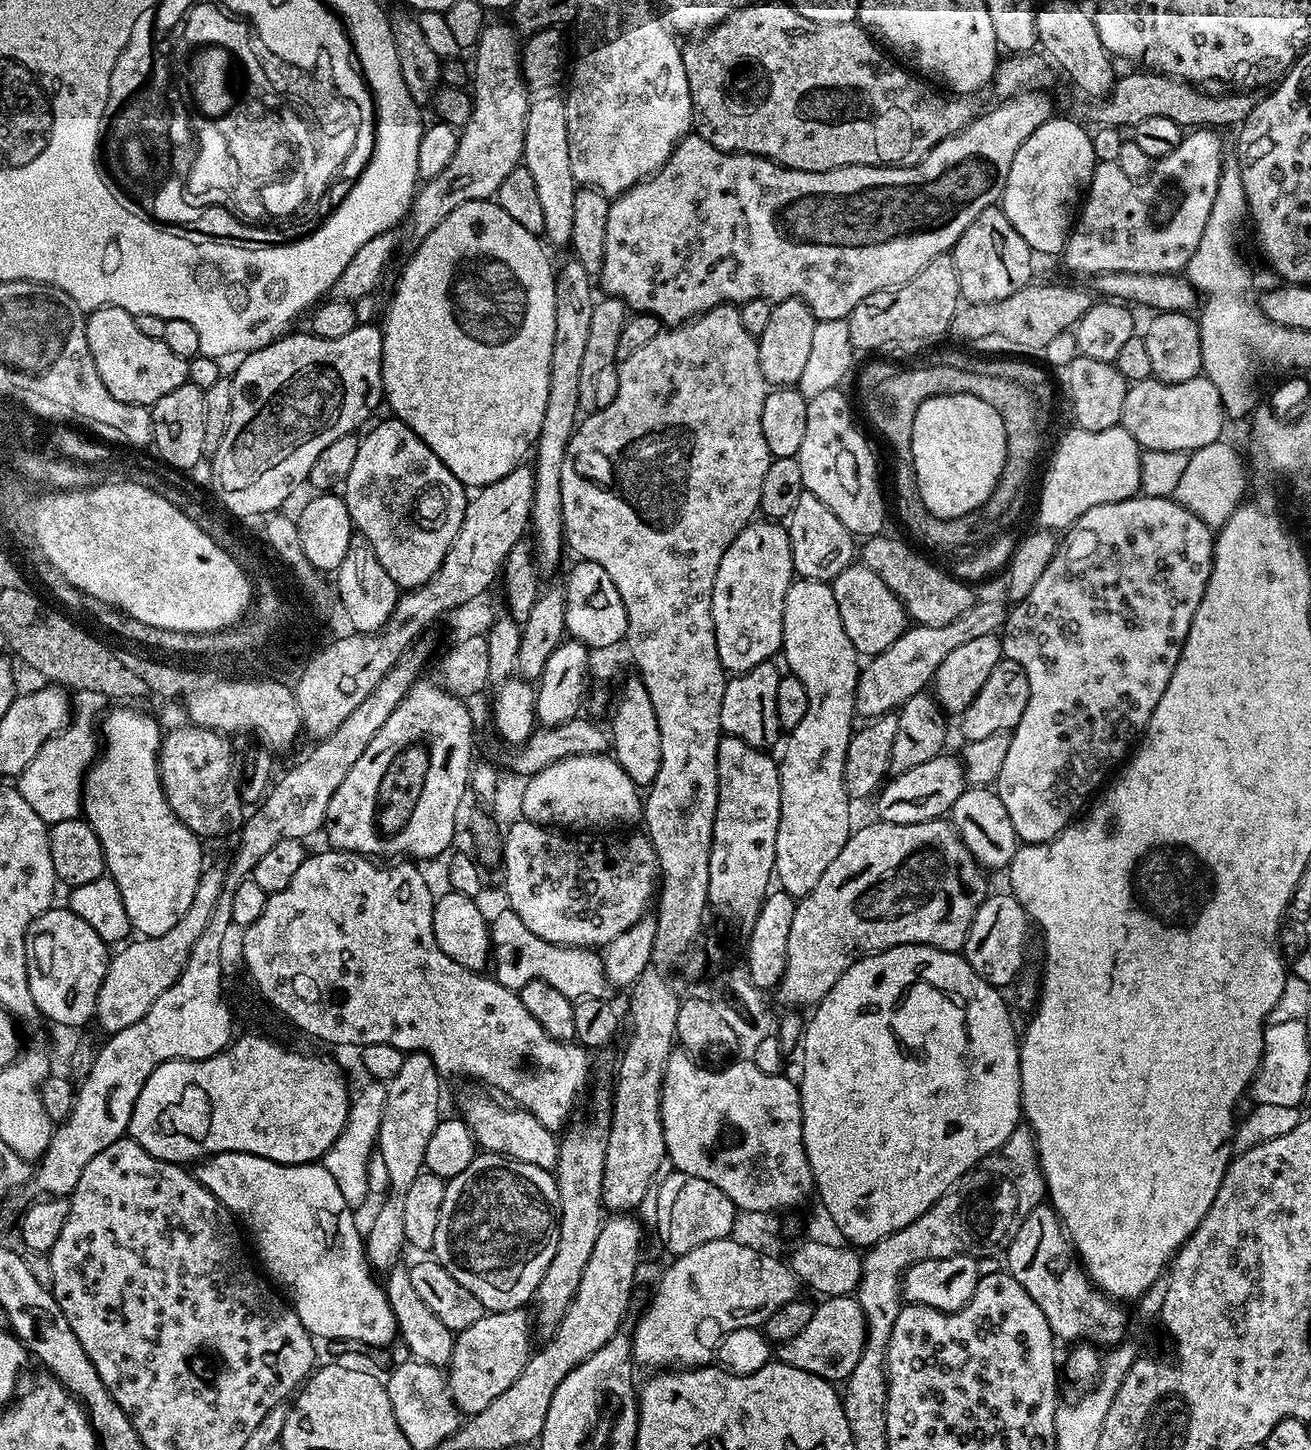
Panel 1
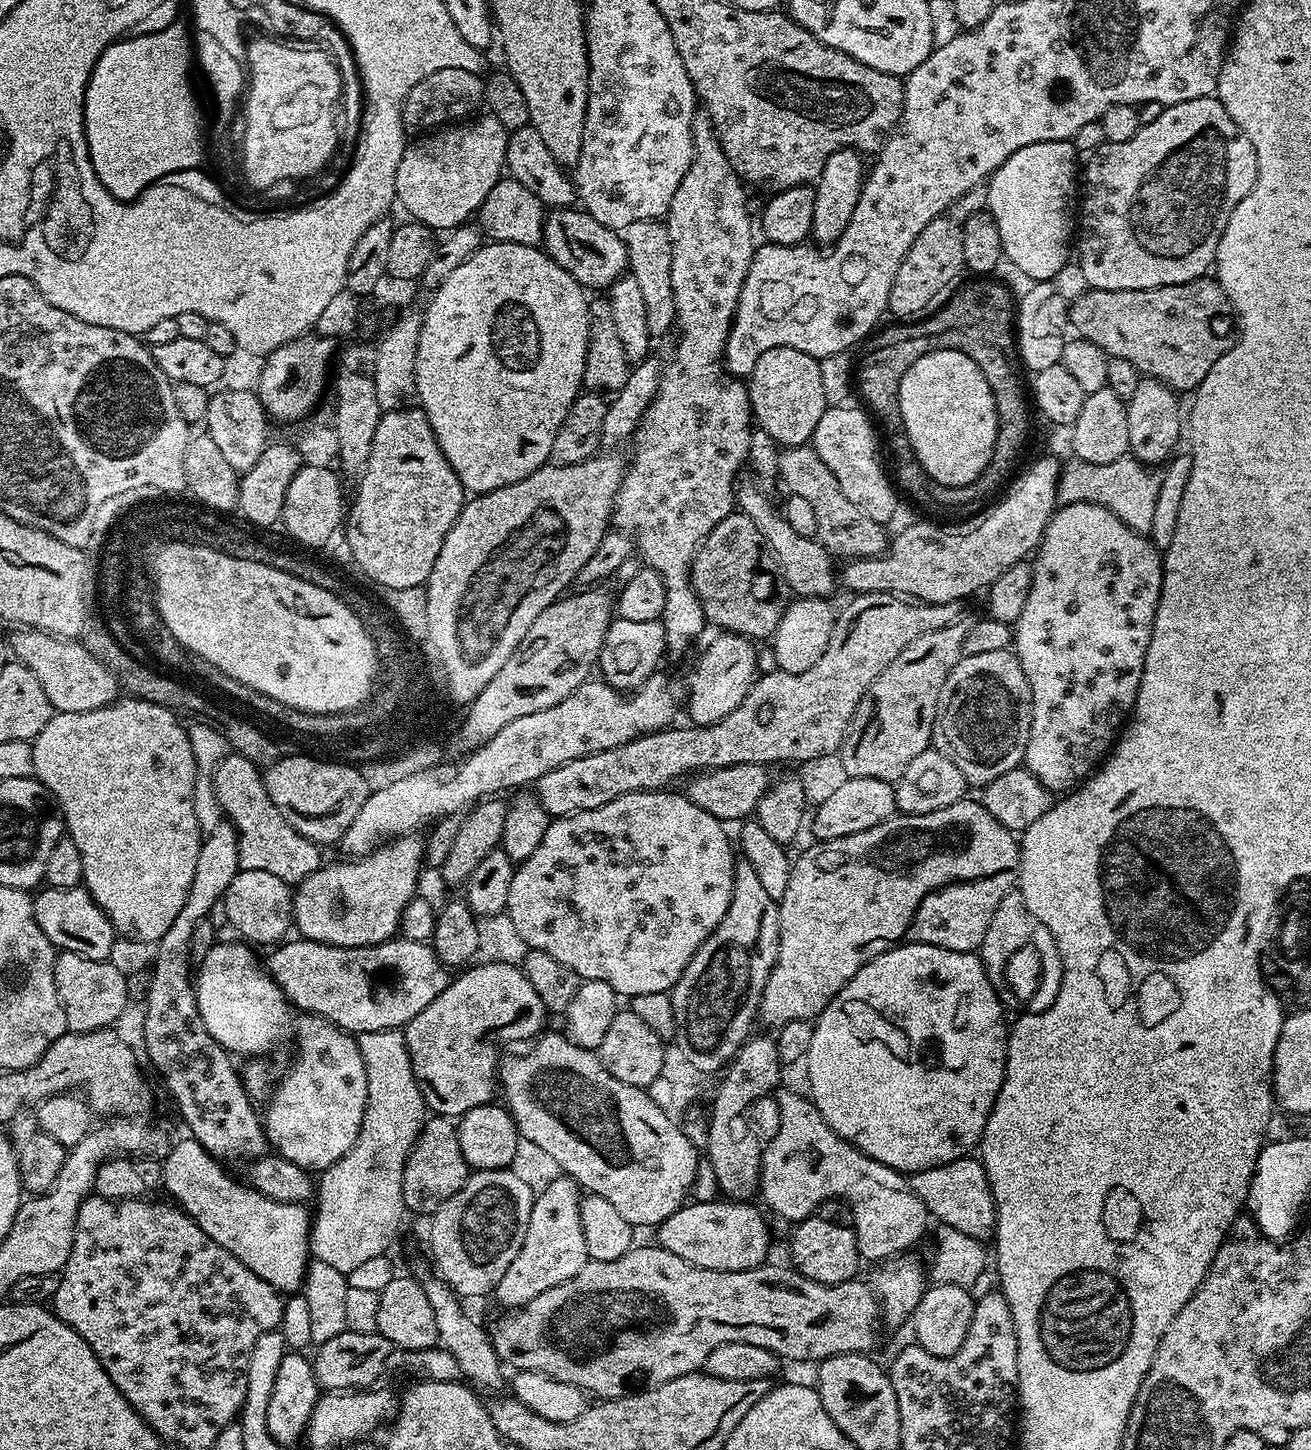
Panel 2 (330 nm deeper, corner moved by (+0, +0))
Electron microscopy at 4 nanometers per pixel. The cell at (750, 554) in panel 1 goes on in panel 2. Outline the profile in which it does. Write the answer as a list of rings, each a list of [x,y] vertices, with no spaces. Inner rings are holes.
[[[721,631],[709,642],[692,672],[692,685],[688,688],[688,716],[693,725],[718,723],[746,698],[758,675],[756,648],[753,641],[736,632]]]

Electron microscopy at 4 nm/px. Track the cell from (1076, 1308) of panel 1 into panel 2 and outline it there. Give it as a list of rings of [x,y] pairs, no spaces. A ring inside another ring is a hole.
[[[965,1158],[934,1166],[930,1170],[914,1172],[908,1176],[908,1184],[922,1198],[929,1217],[941,1225],[953,1227],[962,1234],[981,1242],[993,1239],[996,1226],[996,1203],[986,1178],[986,1170],[979,1159]]]

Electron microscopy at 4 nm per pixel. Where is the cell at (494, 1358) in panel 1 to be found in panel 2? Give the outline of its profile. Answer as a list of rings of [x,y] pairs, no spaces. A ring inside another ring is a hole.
[[[561,1174],[549,1188],[533,1199],[530,1222],[526,1226],[526,1238],[522,1238],[522,1250],[510,1262],[506,1274],[498,1282],[494,1299],[504,1310],[515,1310],[526,1306],[538,1294],[574,1278],[578,1270],[587,1264],[586,1238],[582,1238],[580,1201],[582,1189],[571,1176]]]

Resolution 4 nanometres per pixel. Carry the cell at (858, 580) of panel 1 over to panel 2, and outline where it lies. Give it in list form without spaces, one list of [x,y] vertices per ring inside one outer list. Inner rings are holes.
[[[741,483],[736,489],[736,508],[744,512],[762,530],[762,538],[768,543],[768,549],[774,554],[778,566],[784,575],[784,581],[788,584],[789,593],[797,597],[822,596],[831,597],[831,592],[838,588],[838,568],[835,568],[834,557],[821,546],[819,540],[797,534],[786,522],[781,509],[772,505],[772,500],[767,496],[768,492],[755,483]]]

